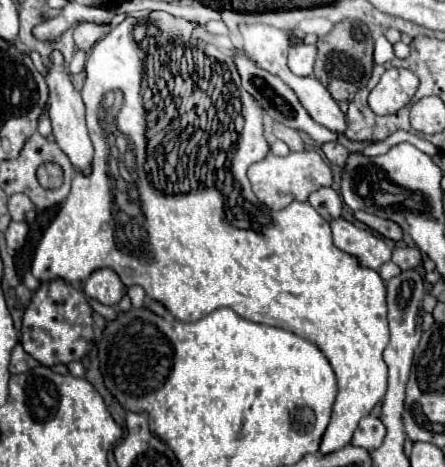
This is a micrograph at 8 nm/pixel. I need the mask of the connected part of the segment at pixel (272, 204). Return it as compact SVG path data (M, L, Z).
M313 149L299 151L299 153L289 153L285 157L267 155L263 161L249 167L247 177L251 181L255 197L261 203L265 203L269 209L275 209L275 211L287 207L293 201L307 201L309 193L313 193L319 187L329 187L333 183L329 165Z

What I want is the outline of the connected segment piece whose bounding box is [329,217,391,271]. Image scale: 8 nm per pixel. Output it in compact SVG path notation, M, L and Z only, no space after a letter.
M343 217L333 219L329 225L333 231L335 247L355 255L365 267L379 271L379 267L391 259L391 249L381 237L373 235L371 231L361 229Z

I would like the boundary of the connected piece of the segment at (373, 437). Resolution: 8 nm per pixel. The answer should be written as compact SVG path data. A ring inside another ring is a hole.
M367 415L367 417L361 419L361 423L359 423L359 427L357 427L351 443L357 445L357 447L373 451L373 449L377 449L383 443L385 433L387 433L387 429L385 429L383 421L379 417Z

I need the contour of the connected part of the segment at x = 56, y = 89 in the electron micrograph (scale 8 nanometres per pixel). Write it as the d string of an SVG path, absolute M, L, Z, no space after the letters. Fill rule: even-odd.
M55 51L49 59L49 71L47 71L45 79L47 79L49 91L51 91L49 103L47 103L47 115L53 123L53 135L57 139L57 145L69 157L75 171L89 175L91 173L91 159L93 159L93 145L91 145L87 125L85 125L85 107L83 107L81 95L75 91L75 87L71 85L69 77L67 77L67 67L65 67L59 51Z

